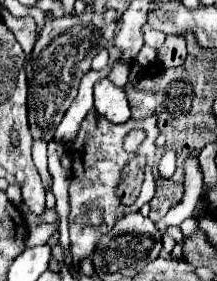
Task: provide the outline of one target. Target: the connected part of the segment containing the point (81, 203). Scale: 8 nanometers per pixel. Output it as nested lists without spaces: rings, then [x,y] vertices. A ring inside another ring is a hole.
[[[91,110],[87,114],[87,118],[83,120],[75,142],[69,146],[69,154],[73,158],[73,180],[69,186],[69,200],[71,200],[69,234],[71,234],[71,254],[75,258],[75,264],[81,256],[89,258],[93,254],[97,240],[103,236],[103,232],[109,232],[109,228],[113,228],[117,218],[121,218],[129,212],[137,212],[145,202],[149,202],[153,198],[153,194],[155,194],[153,164],[155,164],[155,152],[157,152],[157,148],[155,148],[157,136],[159,136],[157,120],[153,120],[153,116],[149,120],[129,120],[125,124],[111,124],[101,114],[97,114],[97,110]],[[131,130],[145,130],[147,132],[141,148],[137,150],[139,154],[143,154],[147,158],[147,164],[143,168],[145,180],[143,180],[141,198],[133,206],[125,206],[115,196],[115,186],[119,182],[121,168],[131,158],[131,154],[125,152],[125,148],[123,148],[123,138]]]

